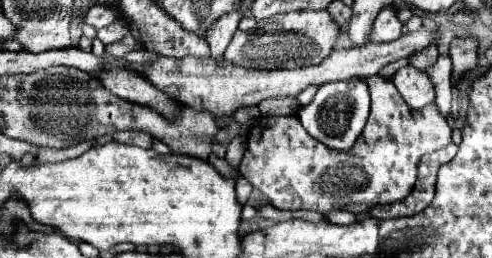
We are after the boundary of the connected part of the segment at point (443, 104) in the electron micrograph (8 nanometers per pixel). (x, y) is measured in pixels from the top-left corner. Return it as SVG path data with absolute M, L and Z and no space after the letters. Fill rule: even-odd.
M441 54L437 62L431 68L427 68L427 76L435 86L435 104L445 118L449 118L451 114L451 98L453 98L449 74L451 74L451 60L447 54Z

